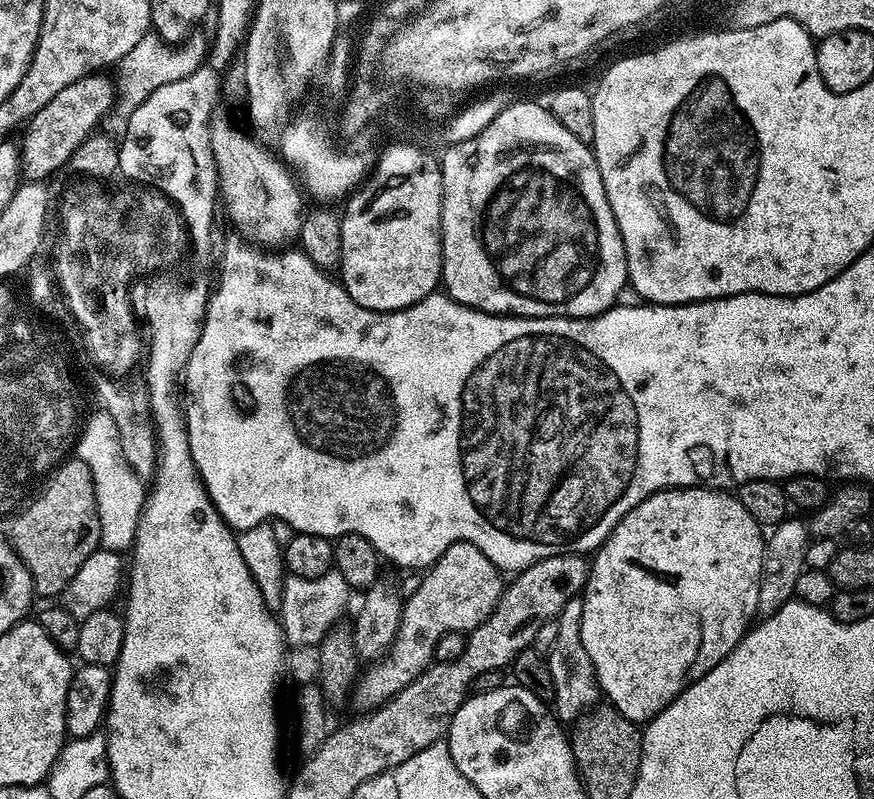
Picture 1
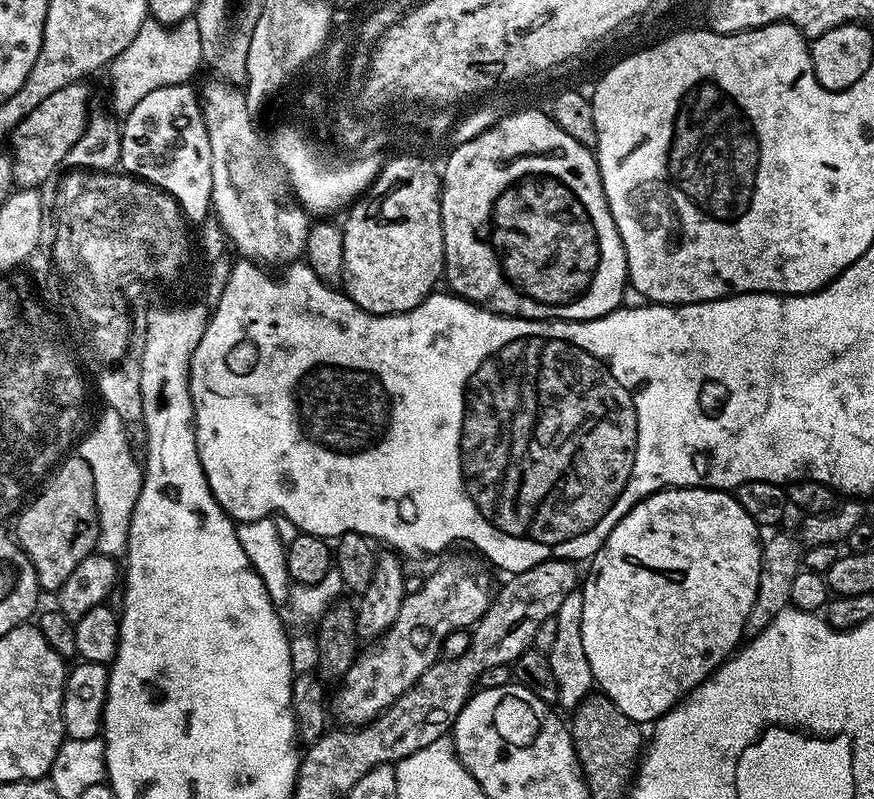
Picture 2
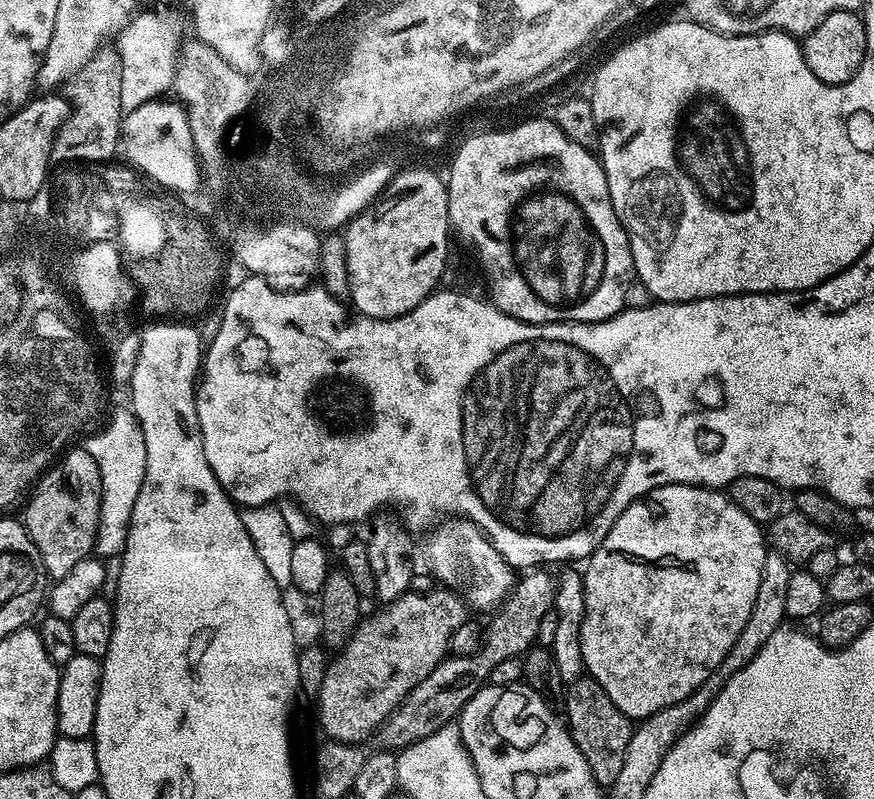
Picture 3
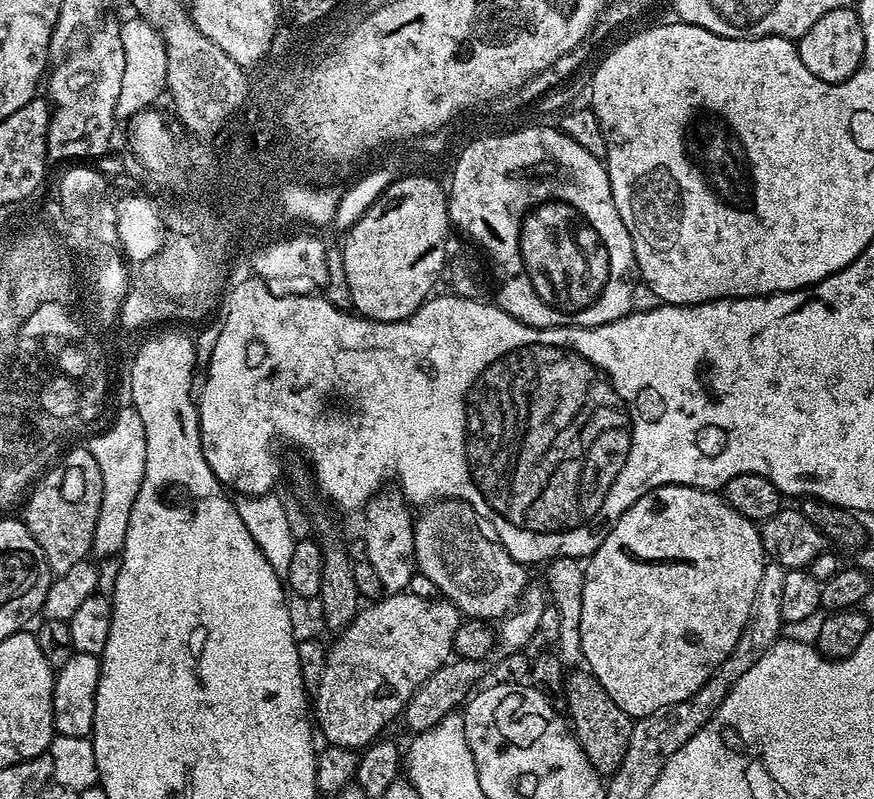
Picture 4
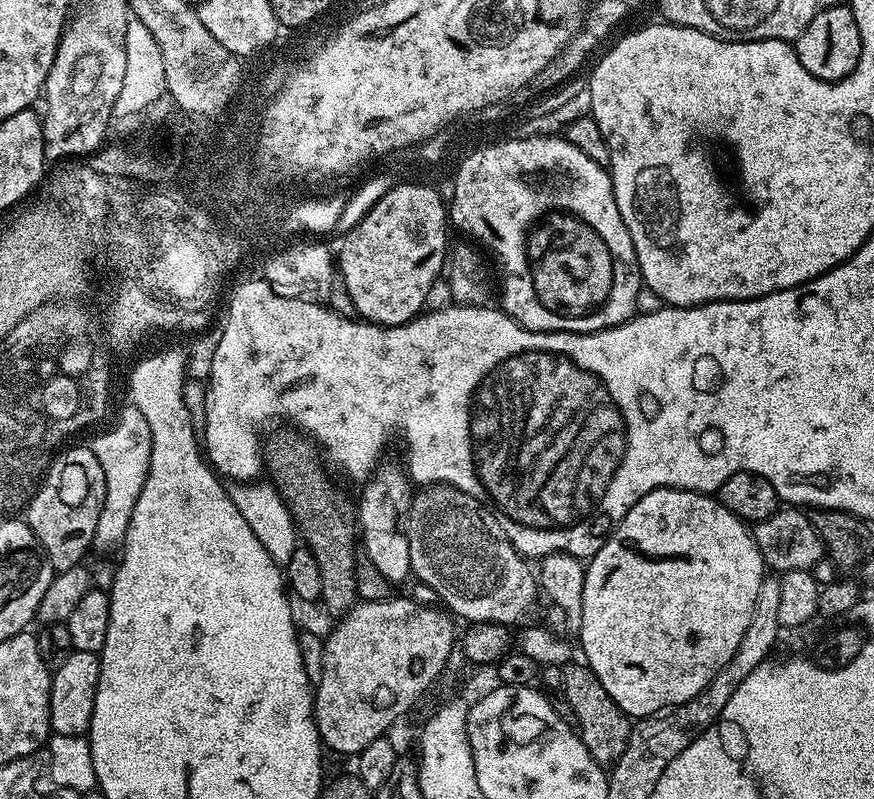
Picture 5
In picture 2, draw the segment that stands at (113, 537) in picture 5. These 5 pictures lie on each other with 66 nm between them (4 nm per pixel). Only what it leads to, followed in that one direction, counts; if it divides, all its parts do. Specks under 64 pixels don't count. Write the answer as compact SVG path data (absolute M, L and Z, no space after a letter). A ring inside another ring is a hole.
M105 407L102 418L79 441L78 454L94 474L94 494L98 510L98 542L96 552L102 556L120 558L128 551L130 518L142 490L142 464L128 445L129 429L112 408Z

